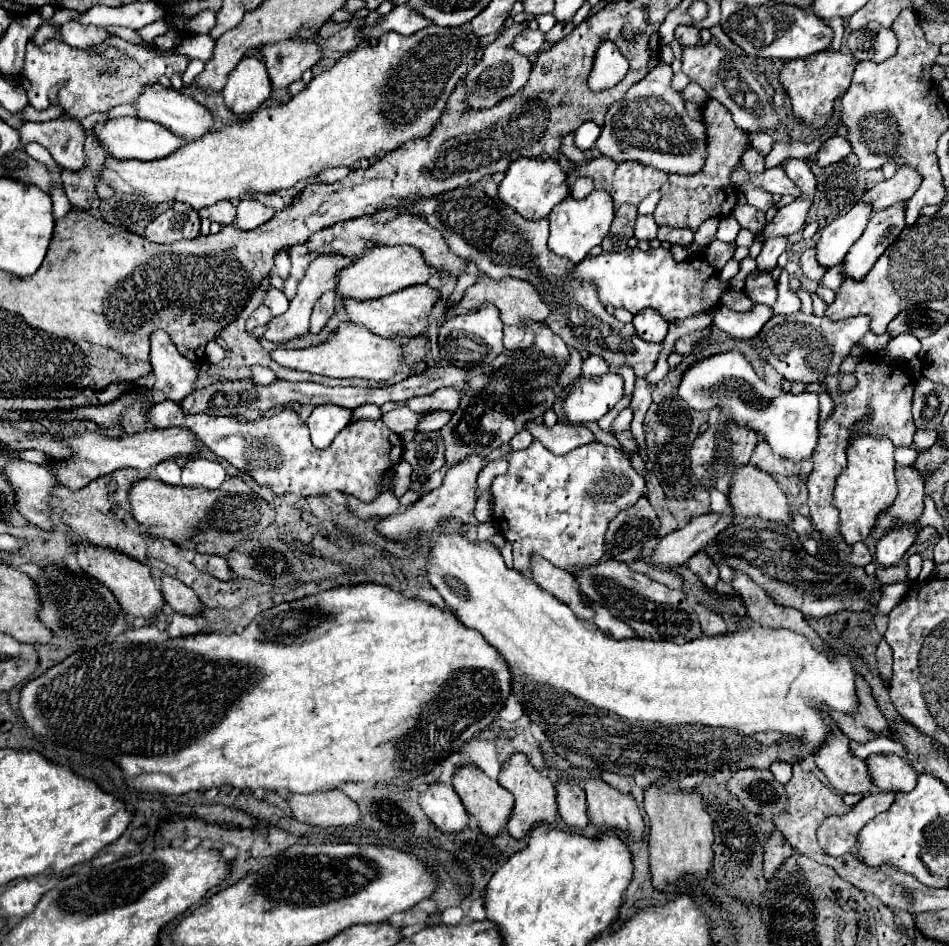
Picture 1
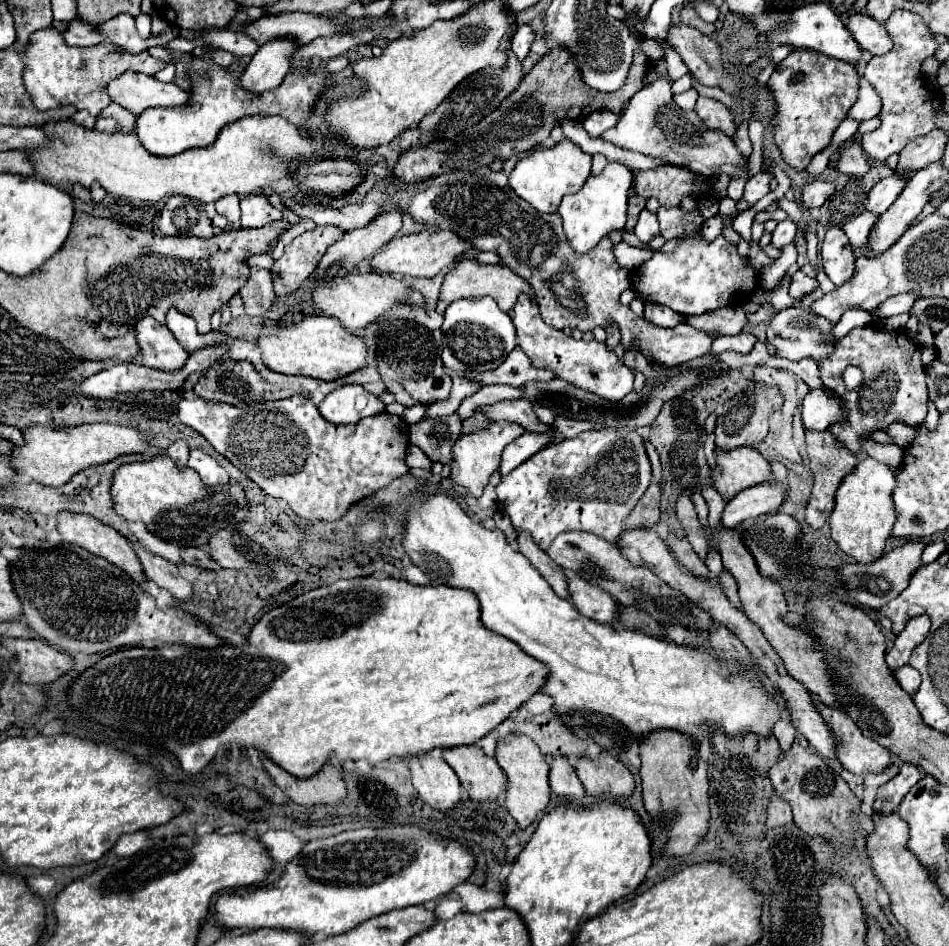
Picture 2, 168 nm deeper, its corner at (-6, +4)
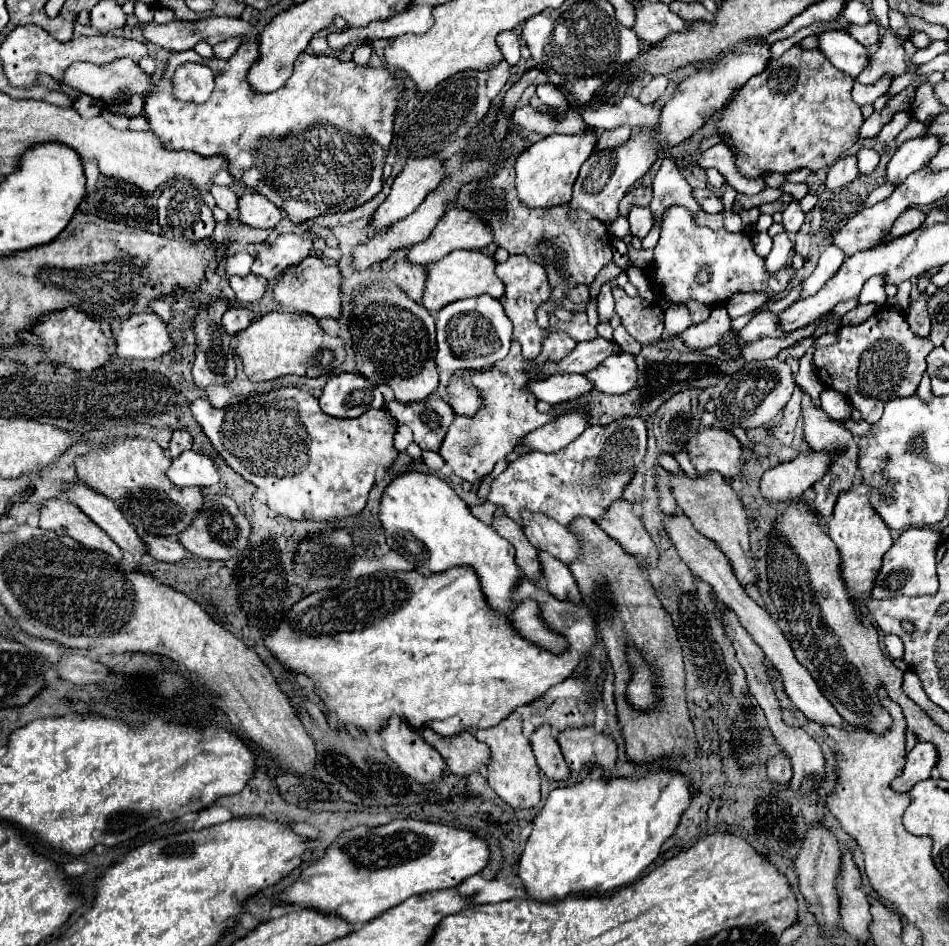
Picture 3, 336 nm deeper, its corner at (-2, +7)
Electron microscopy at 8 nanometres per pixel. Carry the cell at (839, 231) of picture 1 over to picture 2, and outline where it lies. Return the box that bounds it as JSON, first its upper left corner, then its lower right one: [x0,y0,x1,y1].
[867,172,905,214]

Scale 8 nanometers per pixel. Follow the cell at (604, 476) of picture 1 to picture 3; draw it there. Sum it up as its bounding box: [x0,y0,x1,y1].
[489,417,647,525]

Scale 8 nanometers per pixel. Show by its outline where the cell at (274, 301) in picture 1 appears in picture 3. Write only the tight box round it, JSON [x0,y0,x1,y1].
[151,301,173,325]

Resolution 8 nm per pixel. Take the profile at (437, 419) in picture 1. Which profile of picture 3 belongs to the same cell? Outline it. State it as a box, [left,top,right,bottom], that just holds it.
[527,375,593,403]

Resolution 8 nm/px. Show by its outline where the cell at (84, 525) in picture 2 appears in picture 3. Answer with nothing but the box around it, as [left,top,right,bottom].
[39,499,123,559]

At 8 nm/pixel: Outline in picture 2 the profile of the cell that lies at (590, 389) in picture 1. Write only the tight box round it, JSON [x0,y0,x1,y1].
[509,294,633,400]

